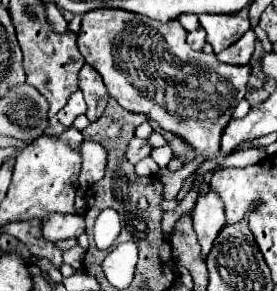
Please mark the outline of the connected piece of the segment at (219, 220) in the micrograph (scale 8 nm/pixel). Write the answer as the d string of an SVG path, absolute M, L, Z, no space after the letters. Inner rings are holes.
M208 188L208 192L196 200L192 208L192 220L194 220L194 230L198 234L198 242L202 246L202 258L206 258L218 230L226 222L224 202L220 194L214 192L214 188Z

